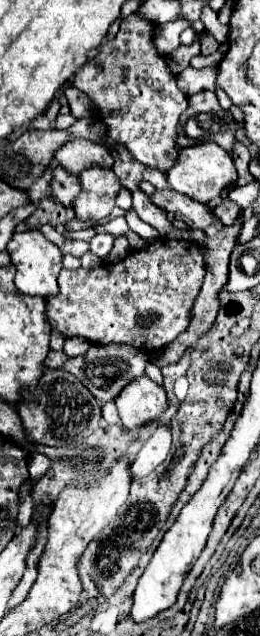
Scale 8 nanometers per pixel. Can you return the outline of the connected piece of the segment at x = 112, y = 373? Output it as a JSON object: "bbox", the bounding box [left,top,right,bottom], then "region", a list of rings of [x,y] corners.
{"bbox":[63,345,147,401],"region":[[[91,345],[85,355],[73,357],[63,365],[63,369],[75,373],[77,379],[85,387],[89,387],[99,401],[115,401],[119,397],[119,391],[123,391],[123,387],[127,387],[137,377],[145,375],[145,367],[147,367],[147,353],[127,345]]]}

